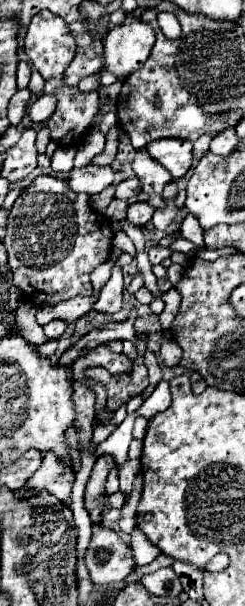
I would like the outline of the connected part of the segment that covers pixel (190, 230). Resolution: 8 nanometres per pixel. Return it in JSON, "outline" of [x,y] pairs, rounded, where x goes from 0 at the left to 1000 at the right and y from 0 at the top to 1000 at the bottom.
{"outline":[[[763,353],[763,356],[755,356],[739,383],[747,383],[747,393],[780,396],[780,399],[804,403],[804,406],[829,406],[829,376],[820,376],[812,363],[804,363],[788,353]]]}

